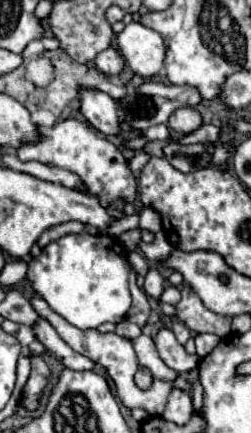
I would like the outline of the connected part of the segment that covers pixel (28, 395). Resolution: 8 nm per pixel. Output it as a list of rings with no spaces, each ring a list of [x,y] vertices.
[[[33,355],[31,357],[31,375],[29,375],[27,385],[21,391],[21,403],[27,409],[37,409],[37,405],[39,405],[37,397],[45,387],[45,377],[47,377],[47,367],[45,367],[41,355]]]

